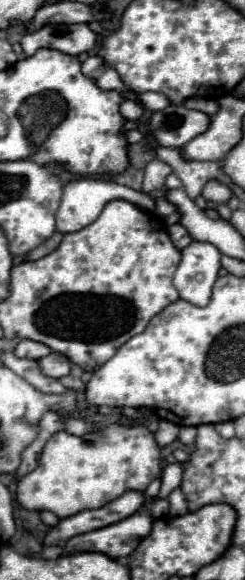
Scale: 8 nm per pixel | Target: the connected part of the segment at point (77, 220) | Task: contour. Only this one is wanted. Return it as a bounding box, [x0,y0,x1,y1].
[56,179,154,233]

